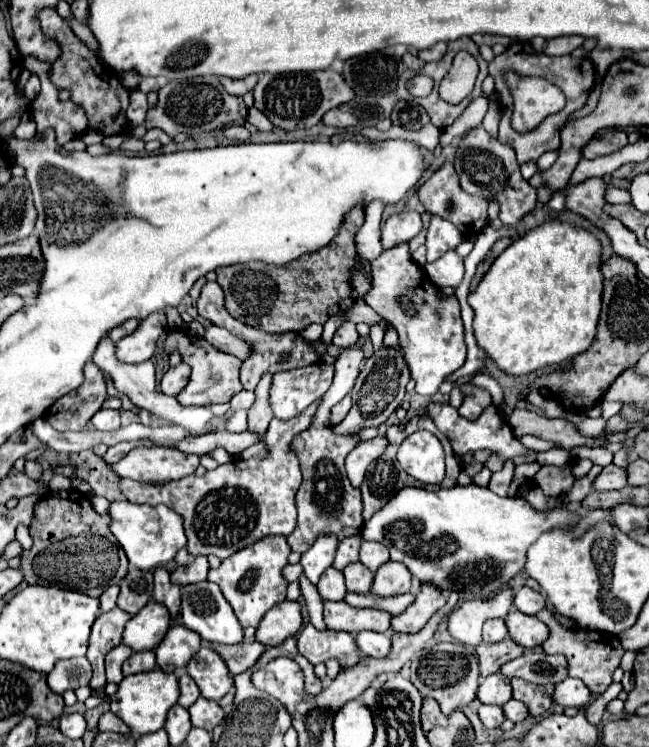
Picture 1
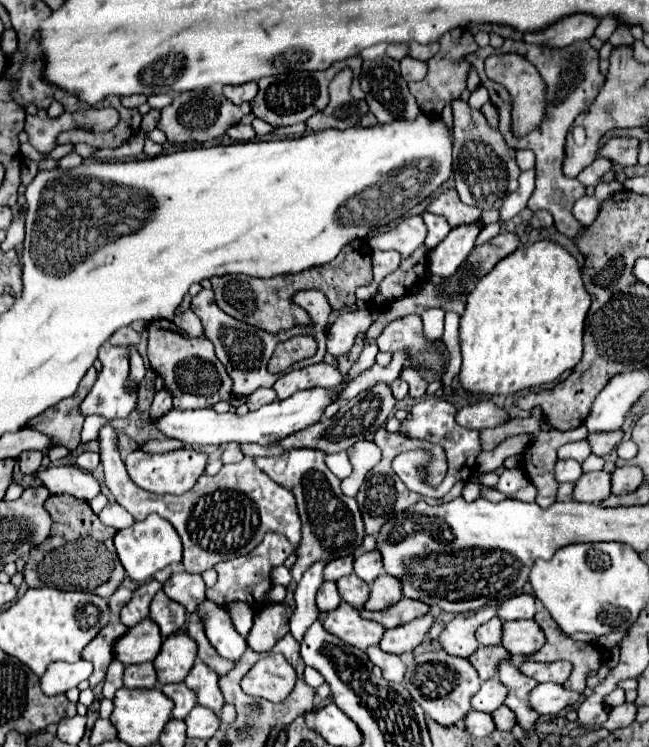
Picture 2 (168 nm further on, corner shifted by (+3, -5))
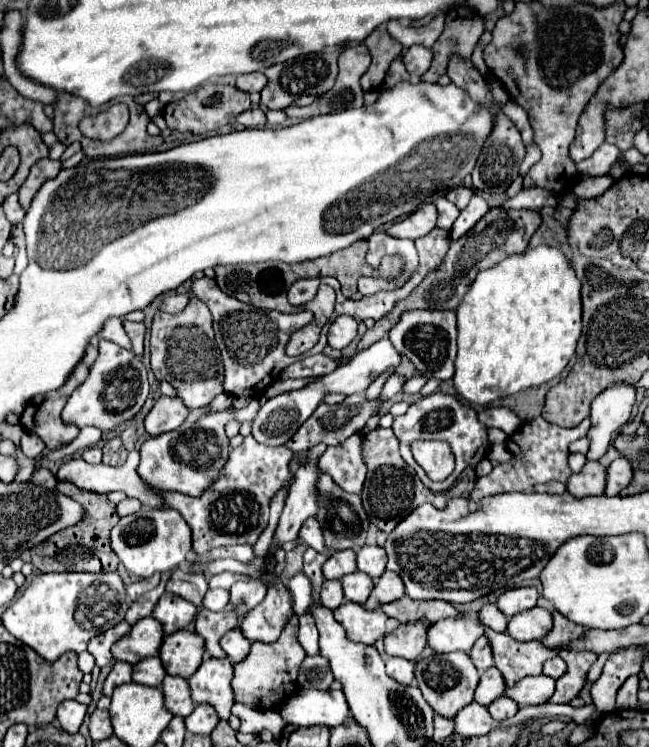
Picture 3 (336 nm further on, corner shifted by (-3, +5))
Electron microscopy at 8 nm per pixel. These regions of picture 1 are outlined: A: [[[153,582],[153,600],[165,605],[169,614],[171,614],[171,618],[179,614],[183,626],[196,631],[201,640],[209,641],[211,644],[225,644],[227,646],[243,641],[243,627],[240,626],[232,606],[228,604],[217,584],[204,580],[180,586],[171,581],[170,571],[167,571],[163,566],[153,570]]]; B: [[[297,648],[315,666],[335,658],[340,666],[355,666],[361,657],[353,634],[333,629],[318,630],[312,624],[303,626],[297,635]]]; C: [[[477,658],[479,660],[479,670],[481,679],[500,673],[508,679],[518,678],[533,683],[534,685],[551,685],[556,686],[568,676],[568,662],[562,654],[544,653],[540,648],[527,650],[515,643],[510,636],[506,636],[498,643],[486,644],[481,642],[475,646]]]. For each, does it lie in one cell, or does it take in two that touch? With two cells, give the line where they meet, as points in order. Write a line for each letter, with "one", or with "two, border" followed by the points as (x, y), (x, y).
A: two, border (181, 586), (180, 600), (179, 613)
B: one
C: two, border (526, 649), (521, 655), (505, 663), (499, 669), (499, 672)

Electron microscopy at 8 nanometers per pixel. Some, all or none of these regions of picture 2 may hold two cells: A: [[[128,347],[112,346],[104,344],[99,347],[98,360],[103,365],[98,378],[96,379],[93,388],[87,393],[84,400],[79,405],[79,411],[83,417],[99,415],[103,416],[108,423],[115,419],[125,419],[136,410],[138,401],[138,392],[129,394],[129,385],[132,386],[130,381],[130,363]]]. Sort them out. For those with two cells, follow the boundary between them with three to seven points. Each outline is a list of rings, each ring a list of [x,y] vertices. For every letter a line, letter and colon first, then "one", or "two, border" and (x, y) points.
A: one

